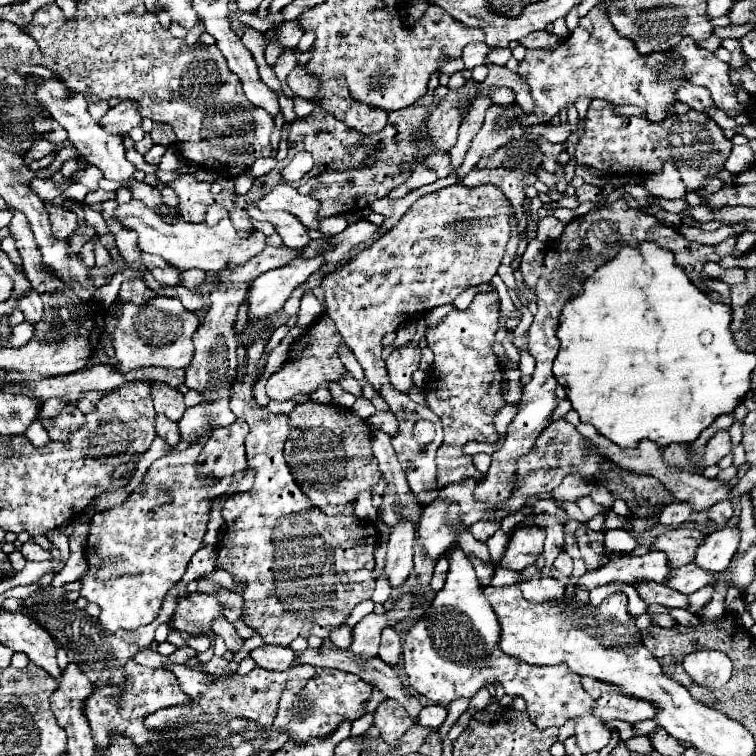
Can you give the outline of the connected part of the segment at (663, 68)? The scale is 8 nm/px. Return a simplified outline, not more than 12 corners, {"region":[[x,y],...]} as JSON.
{"region":[[594,6],[518,74],[534,120],[580,96],[670,116],[684,60],[640,54]]}

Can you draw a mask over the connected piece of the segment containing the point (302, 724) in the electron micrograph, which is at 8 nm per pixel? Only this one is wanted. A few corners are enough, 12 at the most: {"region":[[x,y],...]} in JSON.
{"region":[[318,668],[282,694],[276,728],[294,742],[328,736],[364,714],[372,686]]}

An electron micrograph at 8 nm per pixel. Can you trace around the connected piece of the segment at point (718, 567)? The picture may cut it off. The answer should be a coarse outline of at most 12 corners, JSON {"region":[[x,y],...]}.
{"region":[[724,526],[706,536],[696,564],[724,572],[740,544],[740,528]]}

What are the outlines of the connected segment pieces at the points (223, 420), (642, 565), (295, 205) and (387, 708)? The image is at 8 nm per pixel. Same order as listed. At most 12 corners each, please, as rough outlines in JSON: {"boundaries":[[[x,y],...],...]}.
{"boundaries":[[[228,398],[186,408],[178,422],[180,438],[202,442],[214,428],[236,416]],[[664,552],[624,556],[576,580],[576,588],[624,582],[668,584]],[[284,184],[266,194],[262,212],[284,210],[320,228],[320,202]],[[396,700],[382,702],[374,726],[394,744],[414,722]]]}

